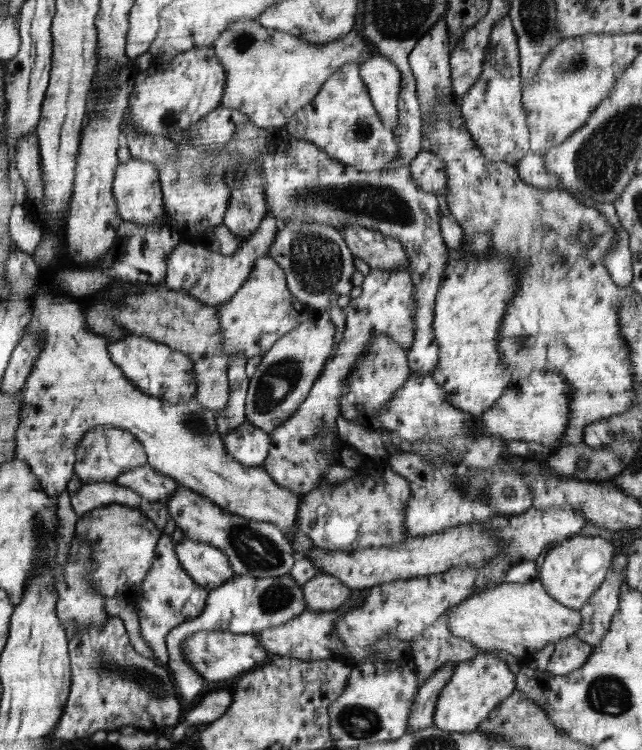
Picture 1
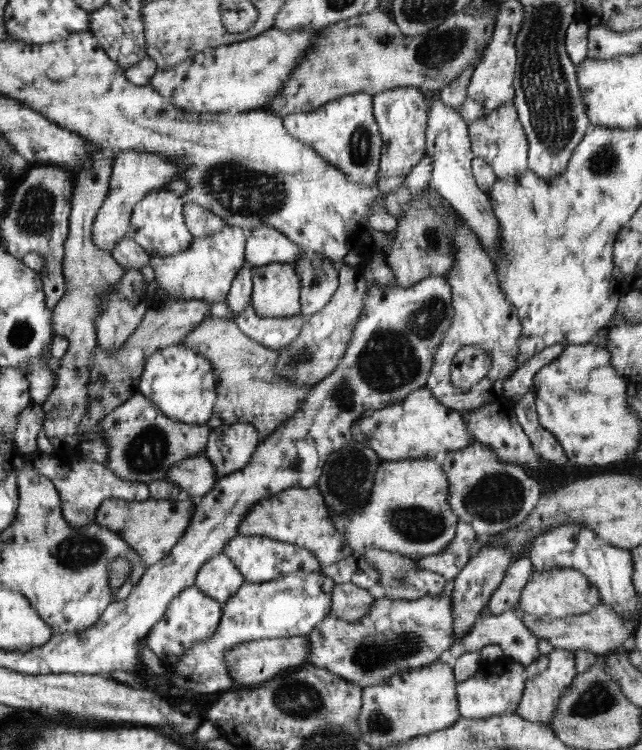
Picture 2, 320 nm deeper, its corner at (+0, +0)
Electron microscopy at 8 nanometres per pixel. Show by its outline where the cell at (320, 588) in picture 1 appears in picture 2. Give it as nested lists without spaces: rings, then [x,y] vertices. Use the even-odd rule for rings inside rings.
[[[351,583],[334,584],[330,597],[332,603],[329,615],[350,622],[365,616],[374,599],[367,589]]]

